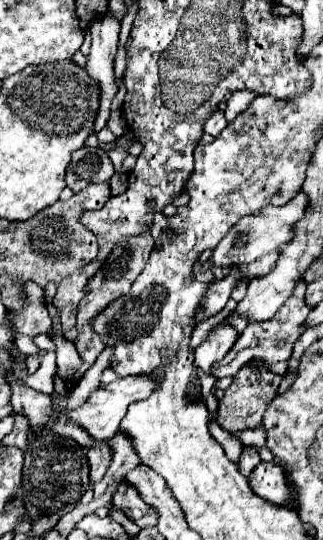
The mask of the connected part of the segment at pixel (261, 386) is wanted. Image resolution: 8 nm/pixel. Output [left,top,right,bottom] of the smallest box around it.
[217,358,283,432]

